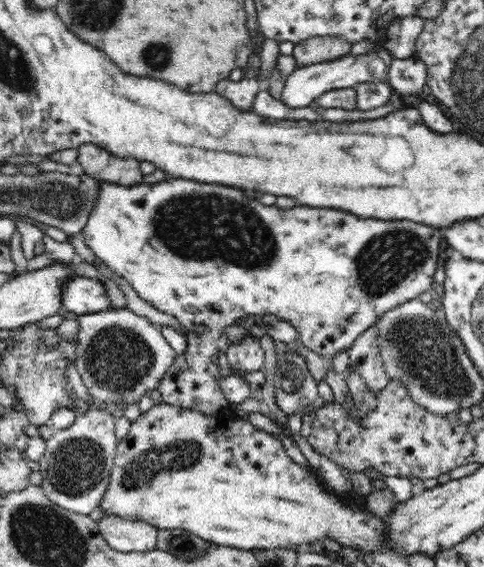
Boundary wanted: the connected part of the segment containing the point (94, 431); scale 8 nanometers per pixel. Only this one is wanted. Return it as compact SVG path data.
M97 404L78 414L67 428L54 430L46 440L43 456L35 465L43 477L41 487L49 500L58 507L95 517L110 484L118 441L115 437L115 416L97 408Z

